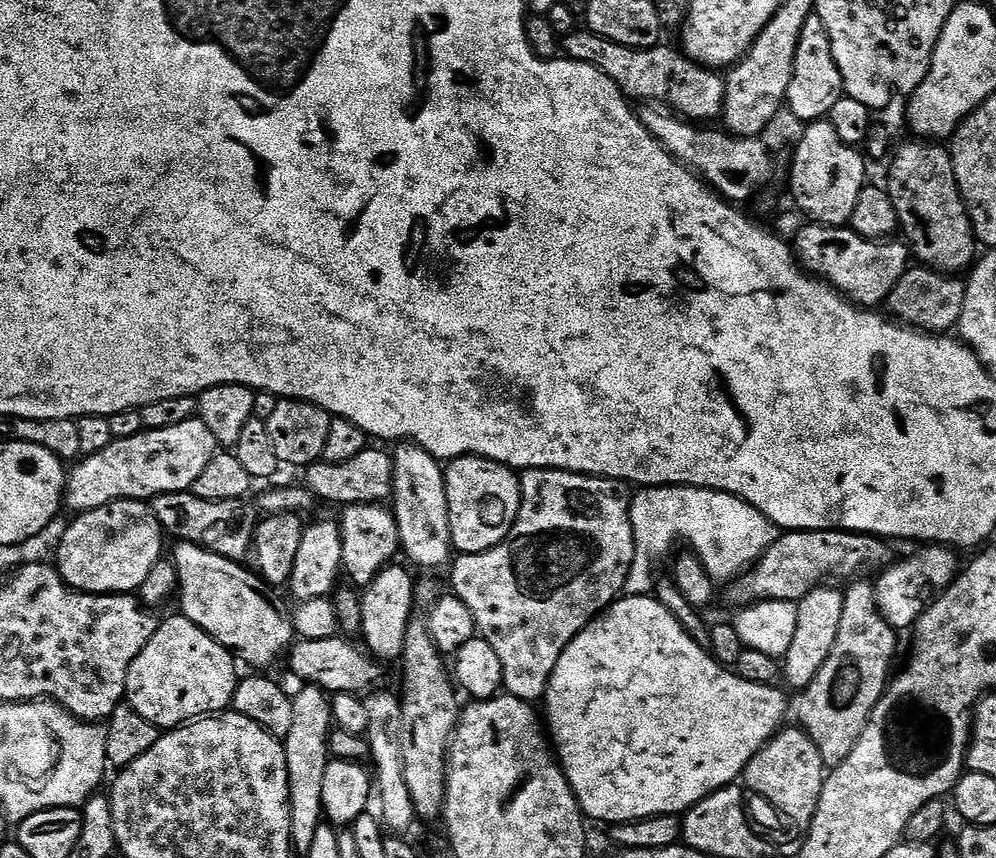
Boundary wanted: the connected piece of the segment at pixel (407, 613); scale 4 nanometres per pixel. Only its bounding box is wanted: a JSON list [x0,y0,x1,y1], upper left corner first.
[359,562,416,661]

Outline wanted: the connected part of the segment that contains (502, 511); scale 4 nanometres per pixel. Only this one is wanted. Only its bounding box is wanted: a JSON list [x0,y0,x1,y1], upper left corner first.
[444,456,520,553]

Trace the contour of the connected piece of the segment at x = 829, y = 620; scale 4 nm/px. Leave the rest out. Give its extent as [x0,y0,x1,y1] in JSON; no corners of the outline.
[782,586,844,690]

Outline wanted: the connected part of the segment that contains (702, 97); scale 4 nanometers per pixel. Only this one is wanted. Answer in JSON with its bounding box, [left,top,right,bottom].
[562,30,725,122]

